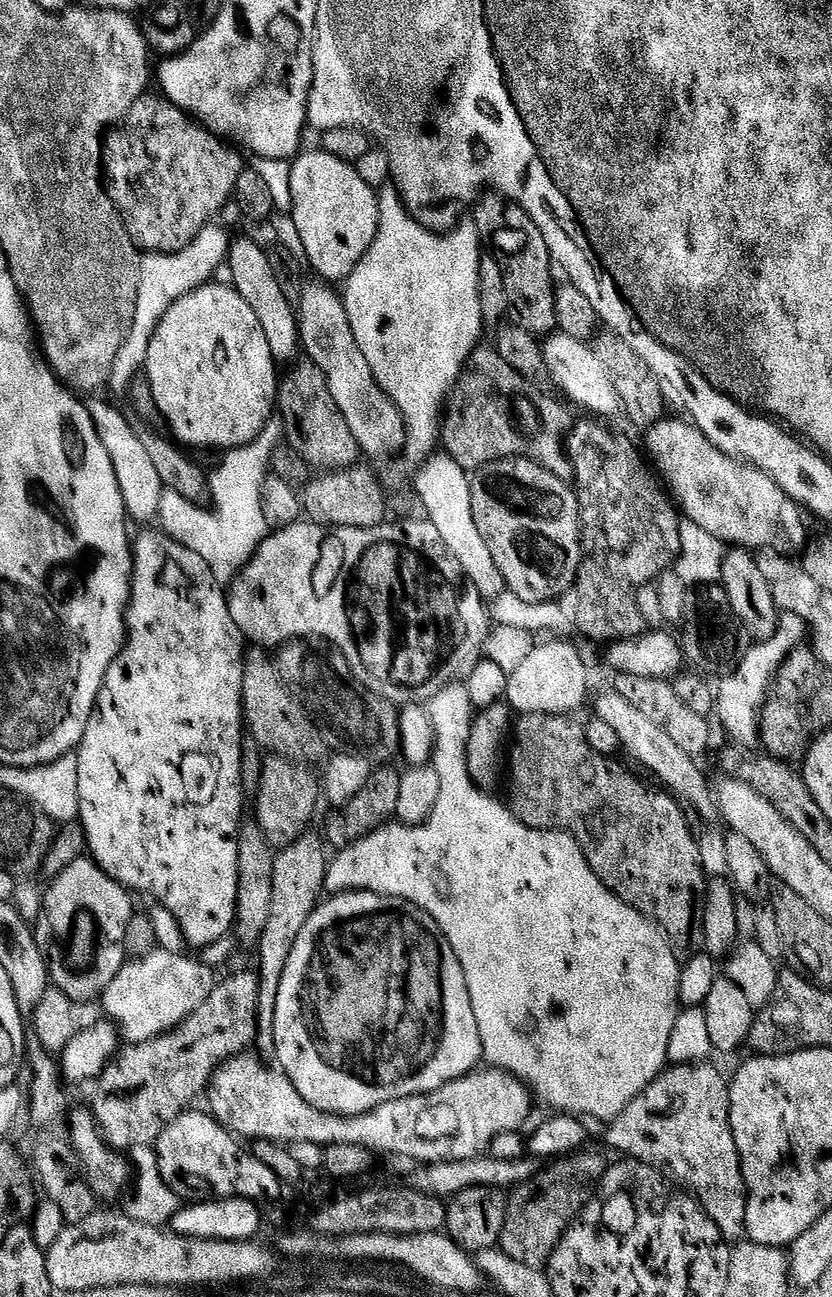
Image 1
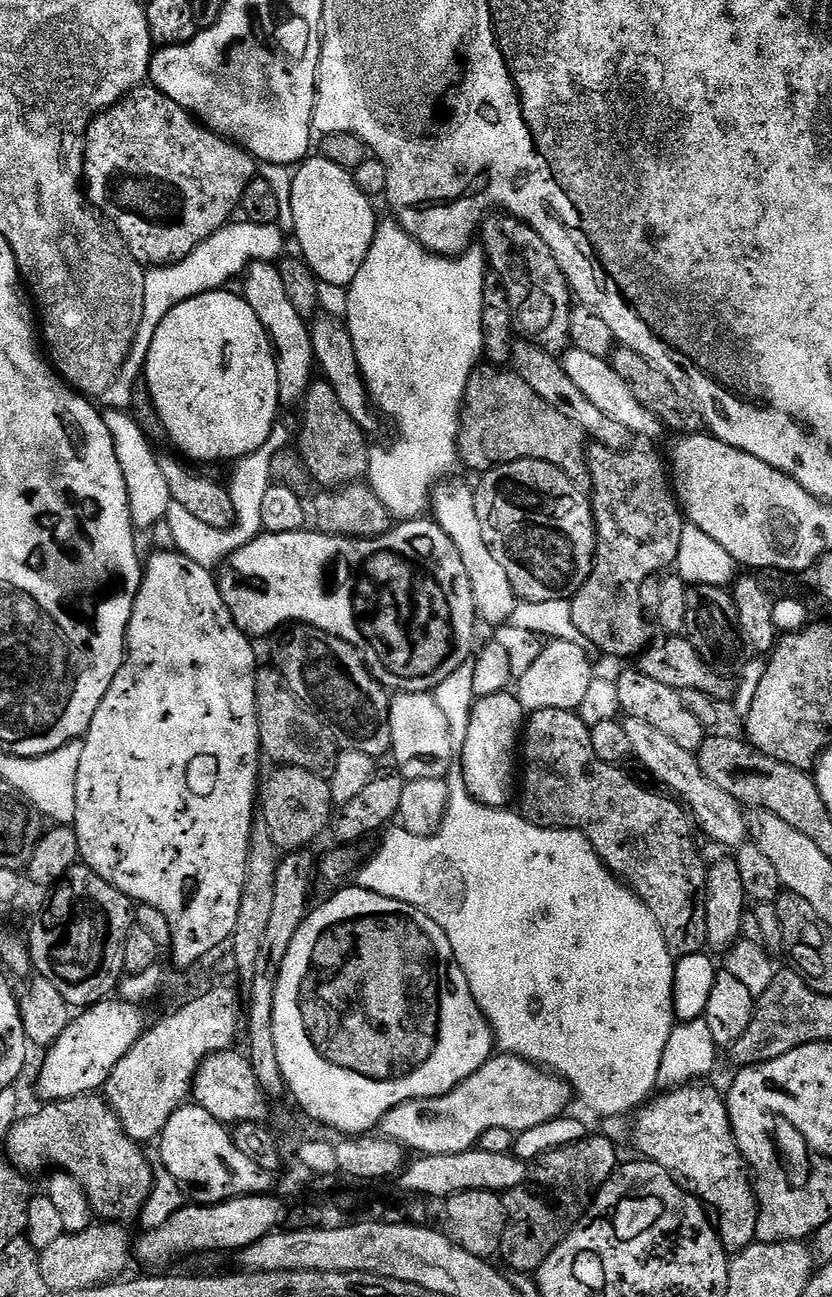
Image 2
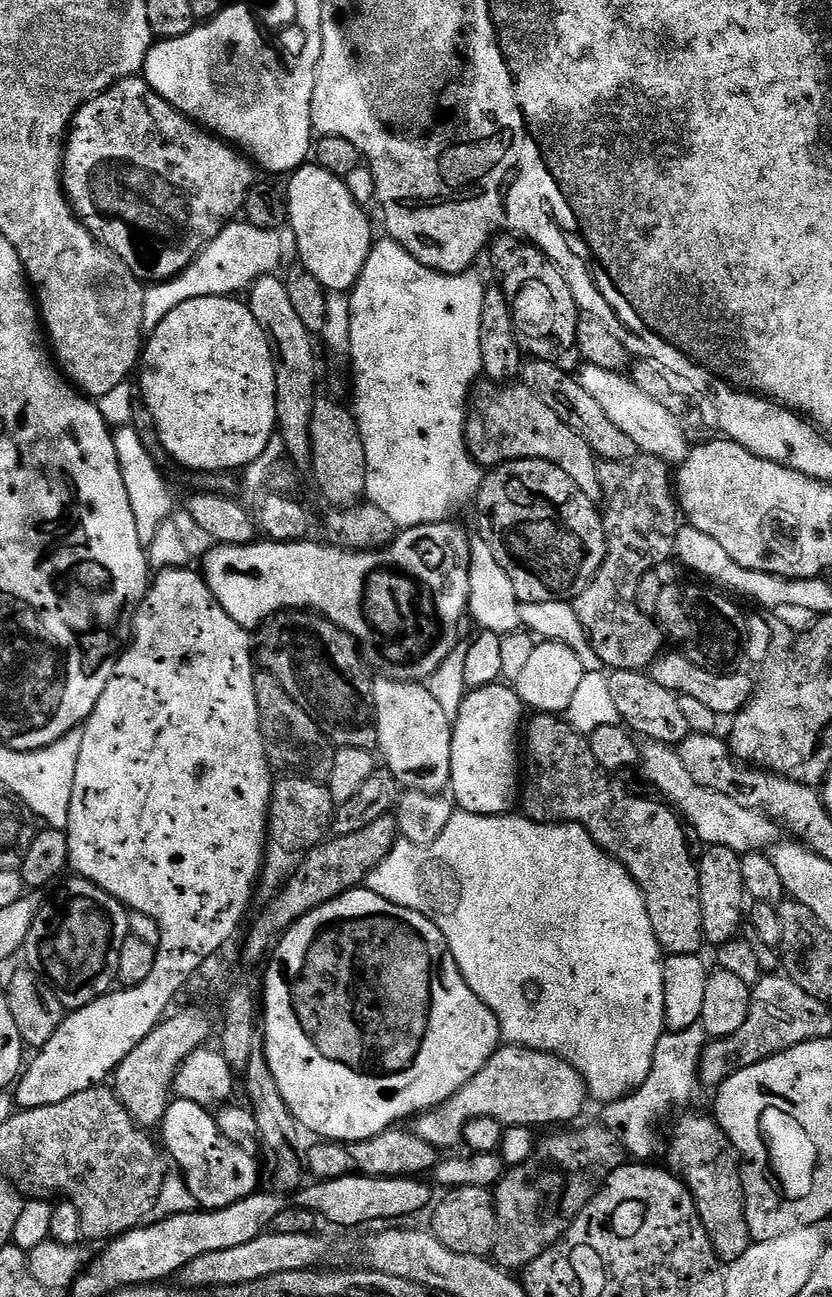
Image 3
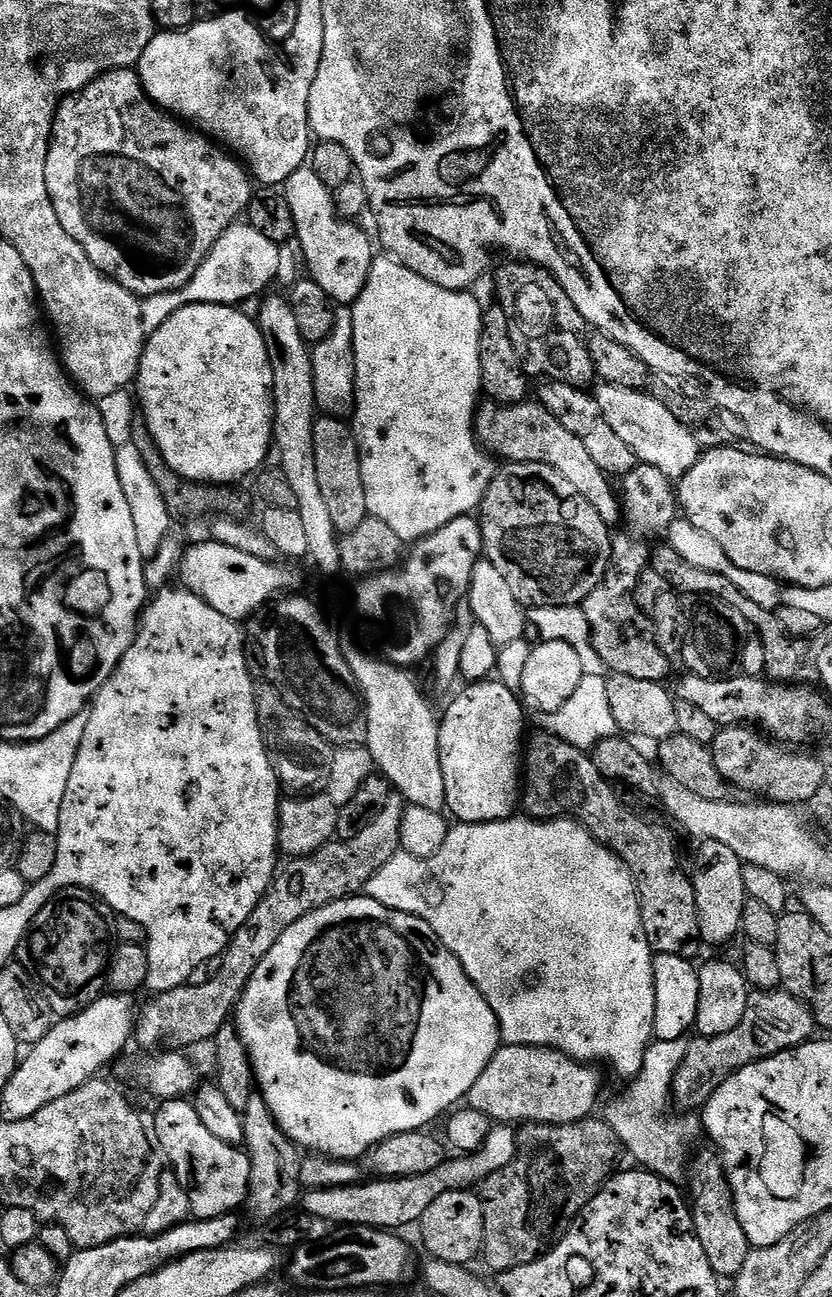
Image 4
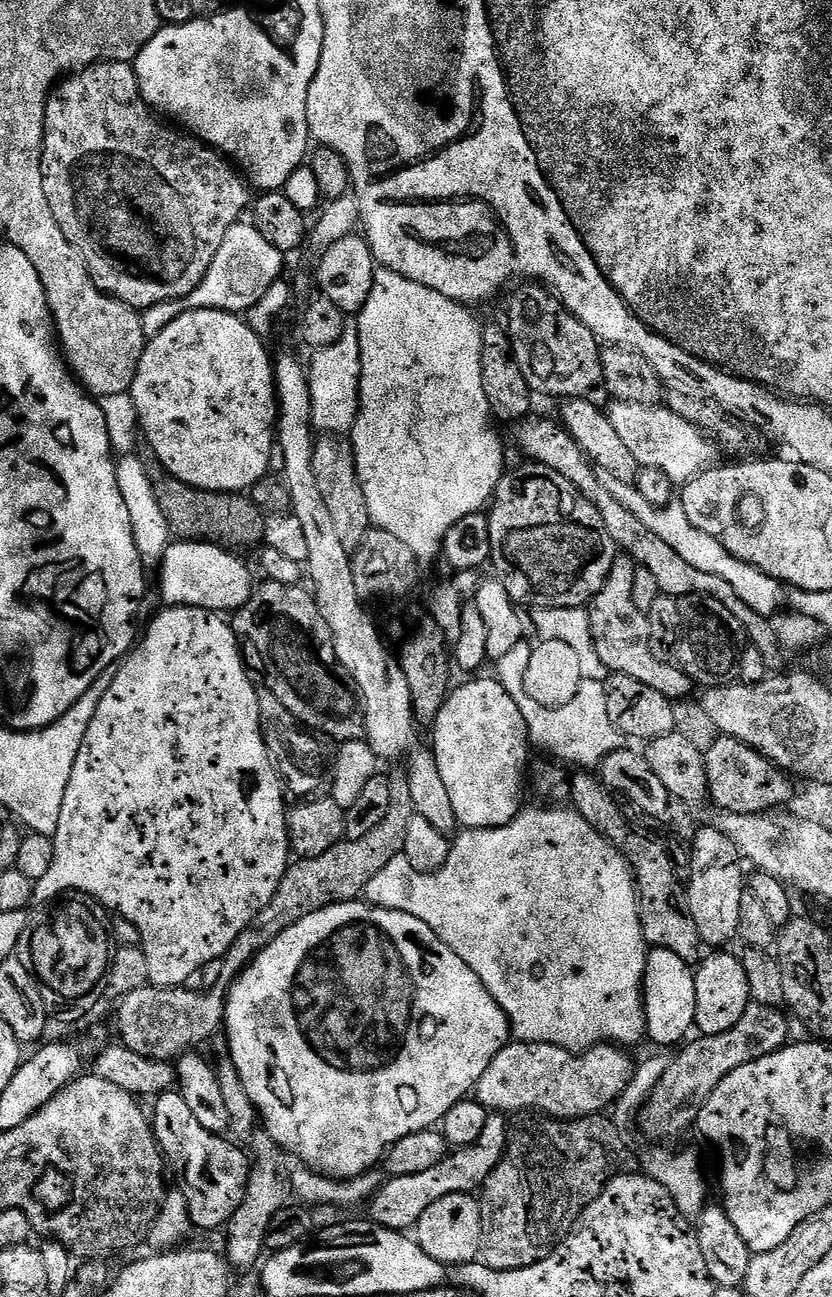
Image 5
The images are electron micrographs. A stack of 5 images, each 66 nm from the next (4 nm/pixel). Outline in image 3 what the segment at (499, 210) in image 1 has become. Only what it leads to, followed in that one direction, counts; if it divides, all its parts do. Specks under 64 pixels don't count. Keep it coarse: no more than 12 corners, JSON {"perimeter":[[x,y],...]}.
{"perimeter":[[491,241],[525,357],[581,367],[582,313],[534,244]]}

